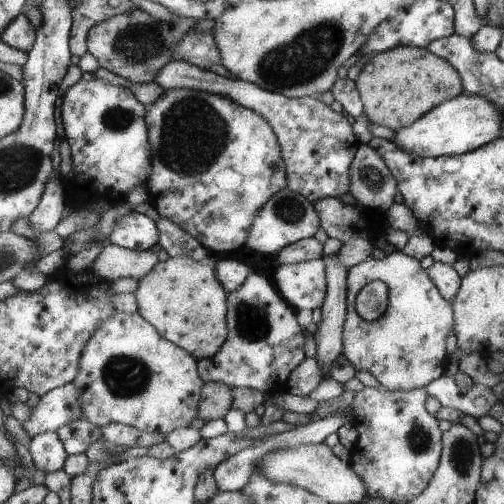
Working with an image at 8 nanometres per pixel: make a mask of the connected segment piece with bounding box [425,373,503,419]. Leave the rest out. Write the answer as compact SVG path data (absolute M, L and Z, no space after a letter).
M448 373L427 384L425 390L429 397L435 396L443 407L461 410L475 419L487 416L492 405L503 400L501 395L495 396L491 388L483 384L475 383L471 388L464 390L455 384L455 378Z

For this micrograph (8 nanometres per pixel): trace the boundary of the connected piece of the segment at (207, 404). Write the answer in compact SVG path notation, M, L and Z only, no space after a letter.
M209 382L202 389L199 418L207 421L225 418L233 409L233 392L231 386L219 382Z

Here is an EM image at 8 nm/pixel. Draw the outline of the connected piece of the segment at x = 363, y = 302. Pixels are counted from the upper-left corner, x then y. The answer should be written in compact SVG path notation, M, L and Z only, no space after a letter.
M374 282L367 284L356 299L356 310L364 320L373 322L381 318L389 308L389 288L387 284Z

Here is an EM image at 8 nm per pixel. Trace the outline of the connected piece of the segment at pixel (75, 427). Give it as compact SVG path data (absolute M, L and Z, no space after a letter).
M85 419L75 420L65 424L65 426L61 426L58 435L69 455L87 453L87 450L89 450L97 440L104 438L101 427Z

